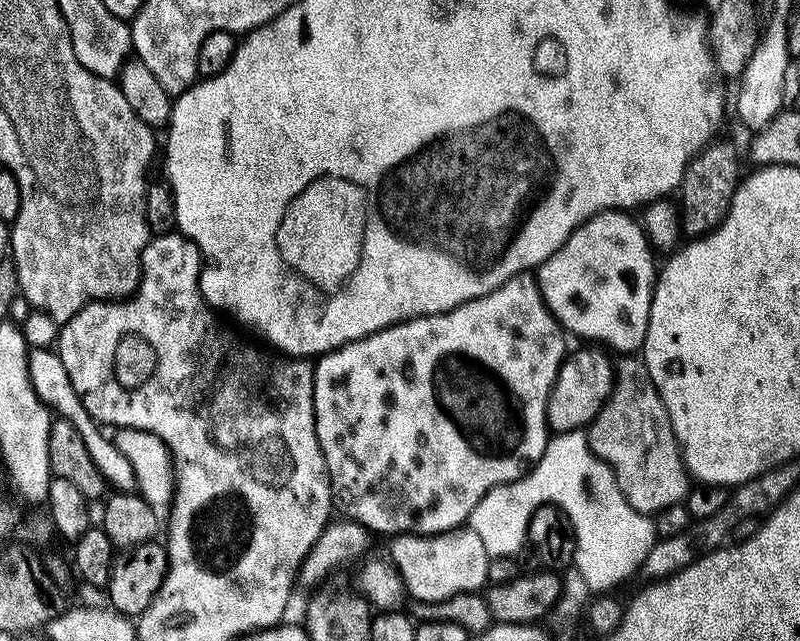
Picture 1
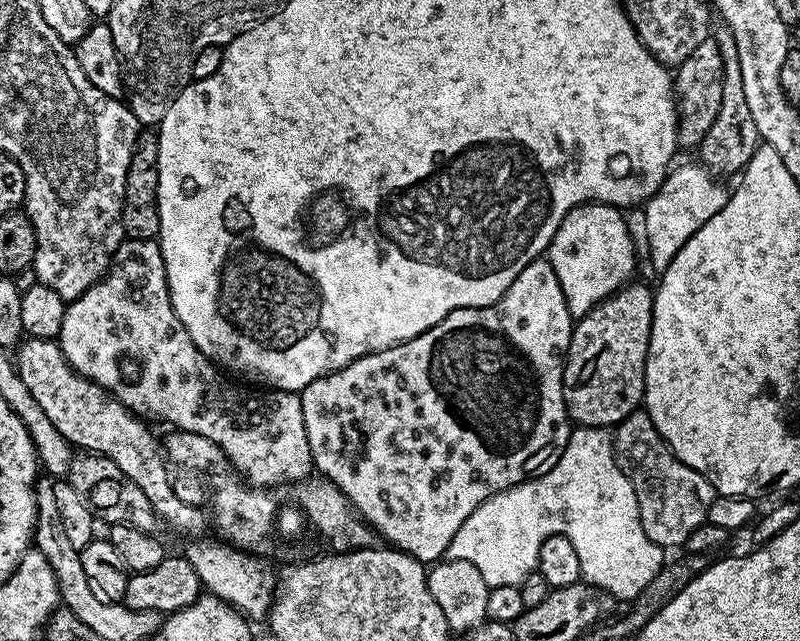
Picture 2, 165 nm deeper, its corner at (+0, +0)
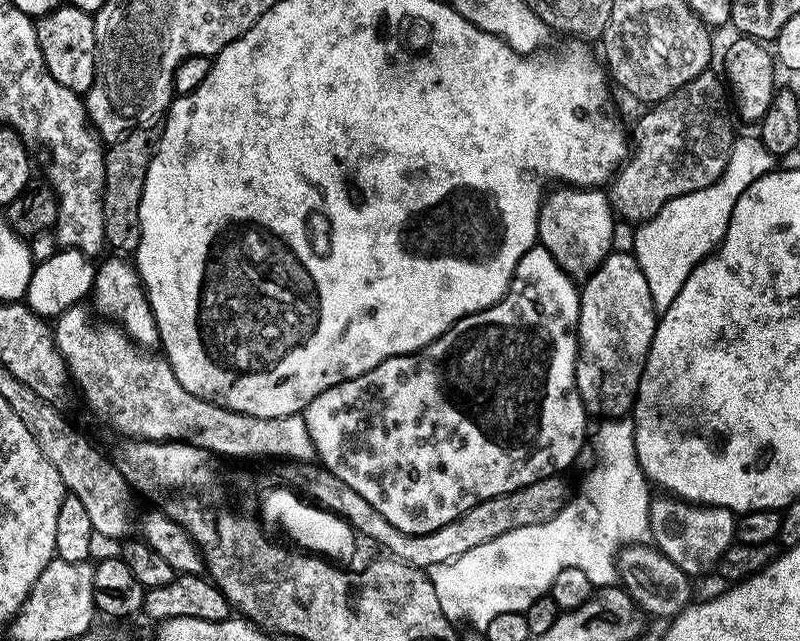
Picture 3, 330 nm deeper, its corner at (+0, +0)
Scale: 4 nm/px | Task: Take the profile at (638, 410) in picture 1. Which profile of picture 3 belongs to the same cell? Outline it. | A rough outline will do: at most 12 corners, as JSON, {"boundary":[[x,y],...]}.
{"boundary":[[648,505],[651,543],[689,578],[736,539],[725,508]]}

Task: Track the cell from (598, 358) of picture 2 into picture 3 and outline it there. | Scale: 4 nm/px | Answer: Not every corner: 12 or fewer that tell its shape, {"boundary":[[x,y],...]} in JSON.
{"boundary":[[631,251],[579,293],[576,389],[627,417],[658,319]]}

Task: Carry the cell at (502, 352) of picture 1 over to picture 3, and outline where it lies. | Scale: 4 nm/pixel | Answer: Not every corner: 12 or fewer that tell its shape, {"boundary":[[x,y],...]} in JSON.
{"boundary":[[577,281],[322,390],[316,460],[430,534],[585,447]]}

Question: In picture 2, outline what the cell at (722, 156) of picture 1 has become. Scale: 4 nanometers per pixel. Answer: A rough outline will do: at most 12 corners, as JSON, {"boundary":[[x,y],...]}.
{"boundary":[[724,23],[722,103],[698,146],[713,173],[739,173],[762,141],[742,87],[738,45]]}

